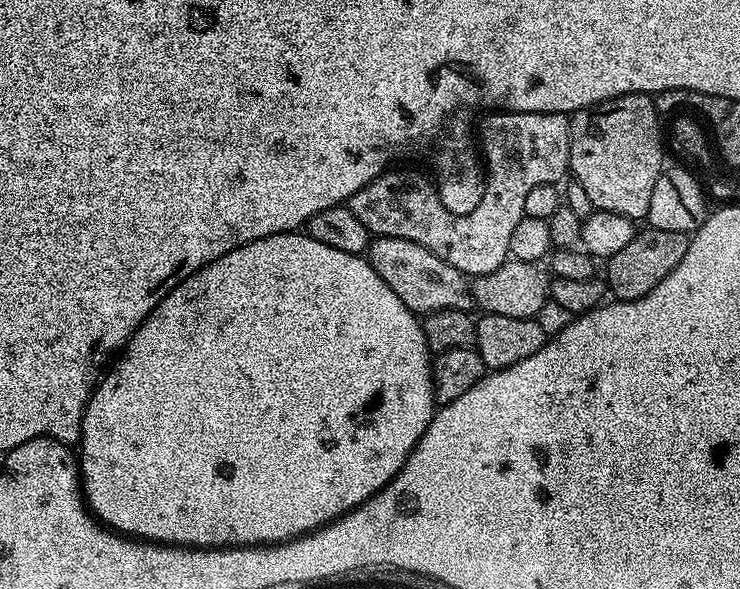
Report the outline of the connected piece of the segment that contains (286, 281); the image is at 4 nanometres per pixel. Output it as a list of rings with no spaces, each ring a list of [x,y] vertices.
[[[303,231],[279,232],[266,238],[258,238],[249,244],[238,246],[230,250],[230,254],[222,254],[209,264],[203,264],[190,278],[183,280],[178,286],[174,286],[154,306],[154,310],[141,322],[138,330],[128,339],[122,351],[119,353],[116,368],[109,367],[103,373],[102,379],[92,390],[92,397],[88,399],[88,404],[84,408],[84,416],[80,419],[80,443],[78,445],[78,463],[80,465],[80,479],[82,481],[82,491],[84,499],[88,505],[89,512],[104,525],[105,528],[112,529],[129,538],[139,538],[145,542],[155,542],[157,544],[170,544],[173,546],[183,546],[185,548],[247,548],[258,544],[281,544],[284,540],[295,540],[297,536],[304,536],[308,532],[320,528],[324,524],[337,520],[340,516],[345,516],[359,504],[364,504],[374,494],[378,494],[389,484],[402,470],[406,458],[414,450],[414,446],[422,438],[426,426],[430,426],[433,415],[438,407],[436,396],[432,393],[432,362],[433,357],[428,350],[428,343],[424,337],[423,323],[418,319],[417,313],[412,312],[382,282],[382,278],[374,271],[372,265],[368,263],[363,255],[355,256],[346,254],[346,250],[334,250],[334,246],[325,246],[323,242],[314,242]]]

